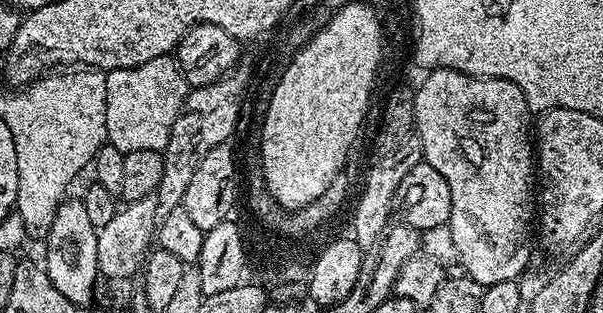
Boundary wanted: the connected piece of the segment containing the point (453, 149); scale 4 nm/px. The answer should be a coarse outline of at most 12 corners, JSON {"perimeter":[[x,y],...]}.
{"perimeter":[[445,67],[414,91],[423,162],[450,185],[463,274],[518,280],[534,139],[509,79]]}

